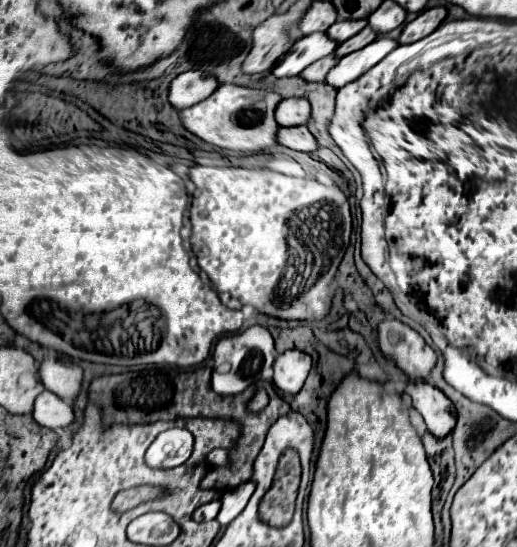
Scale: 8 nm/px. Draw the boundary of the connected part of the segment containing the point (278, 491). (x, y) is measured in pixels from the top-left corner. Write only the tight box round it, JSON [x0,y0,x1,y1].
[265,449,301,527]

